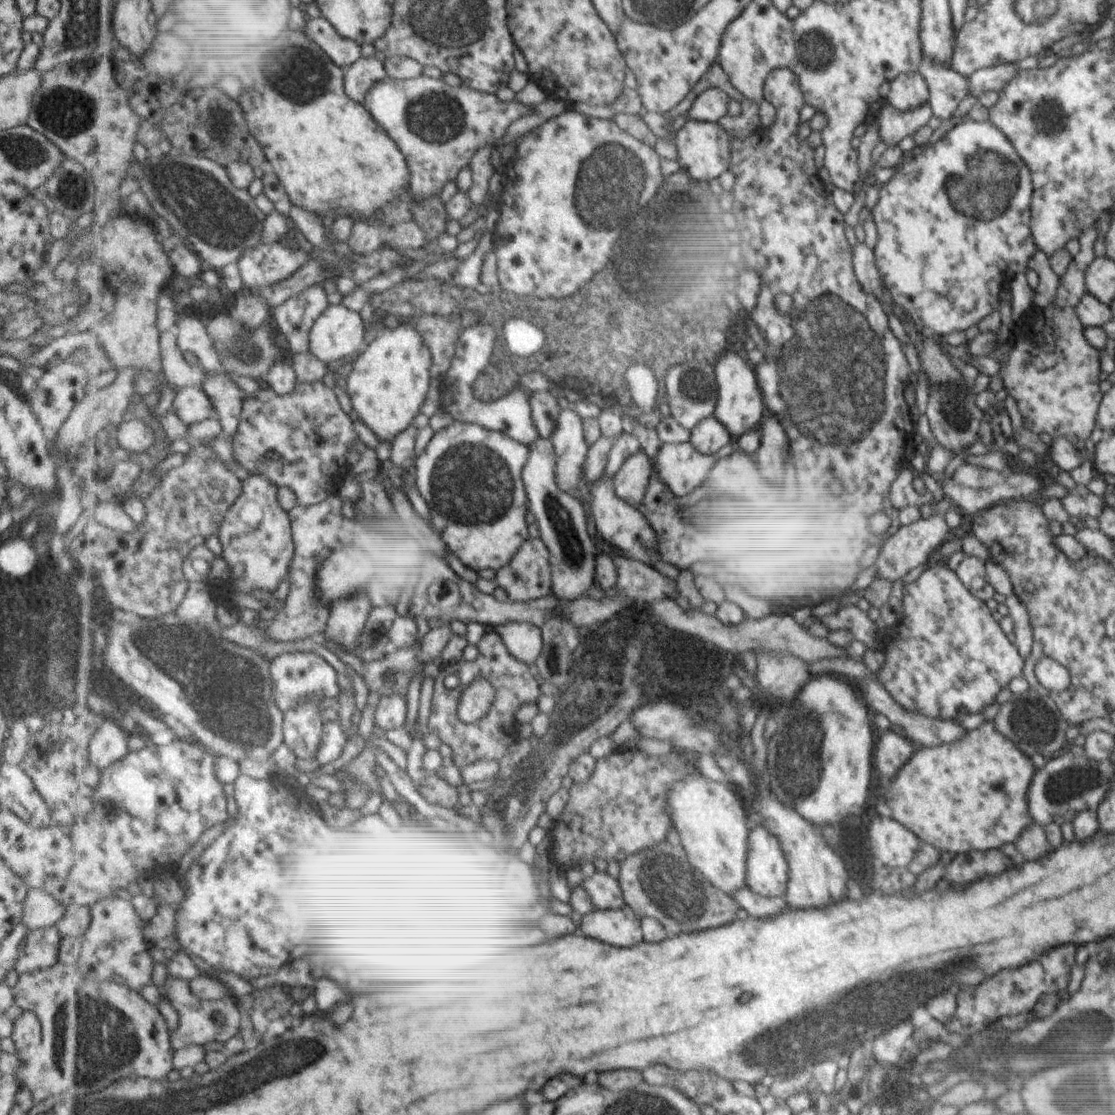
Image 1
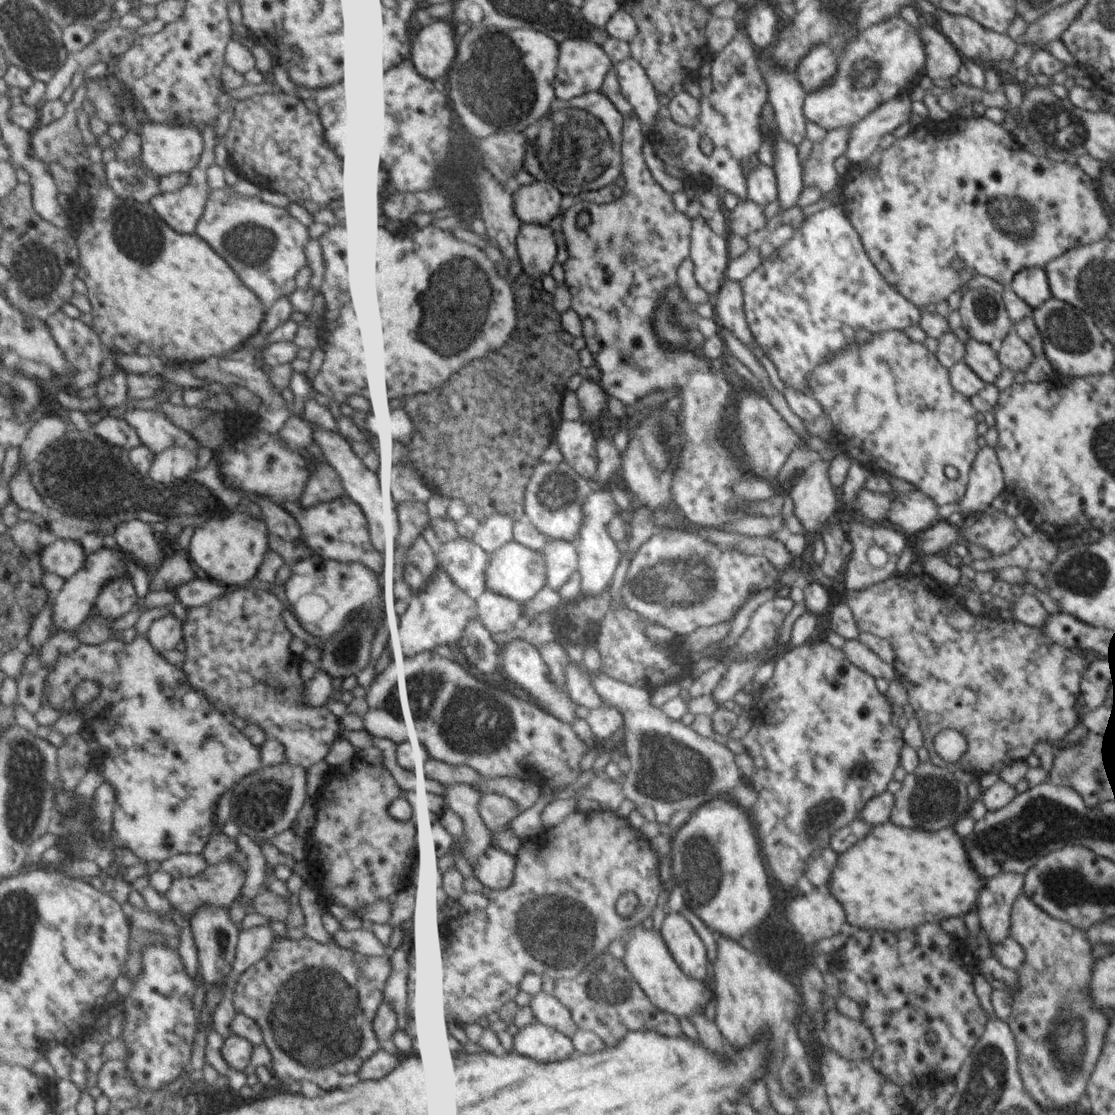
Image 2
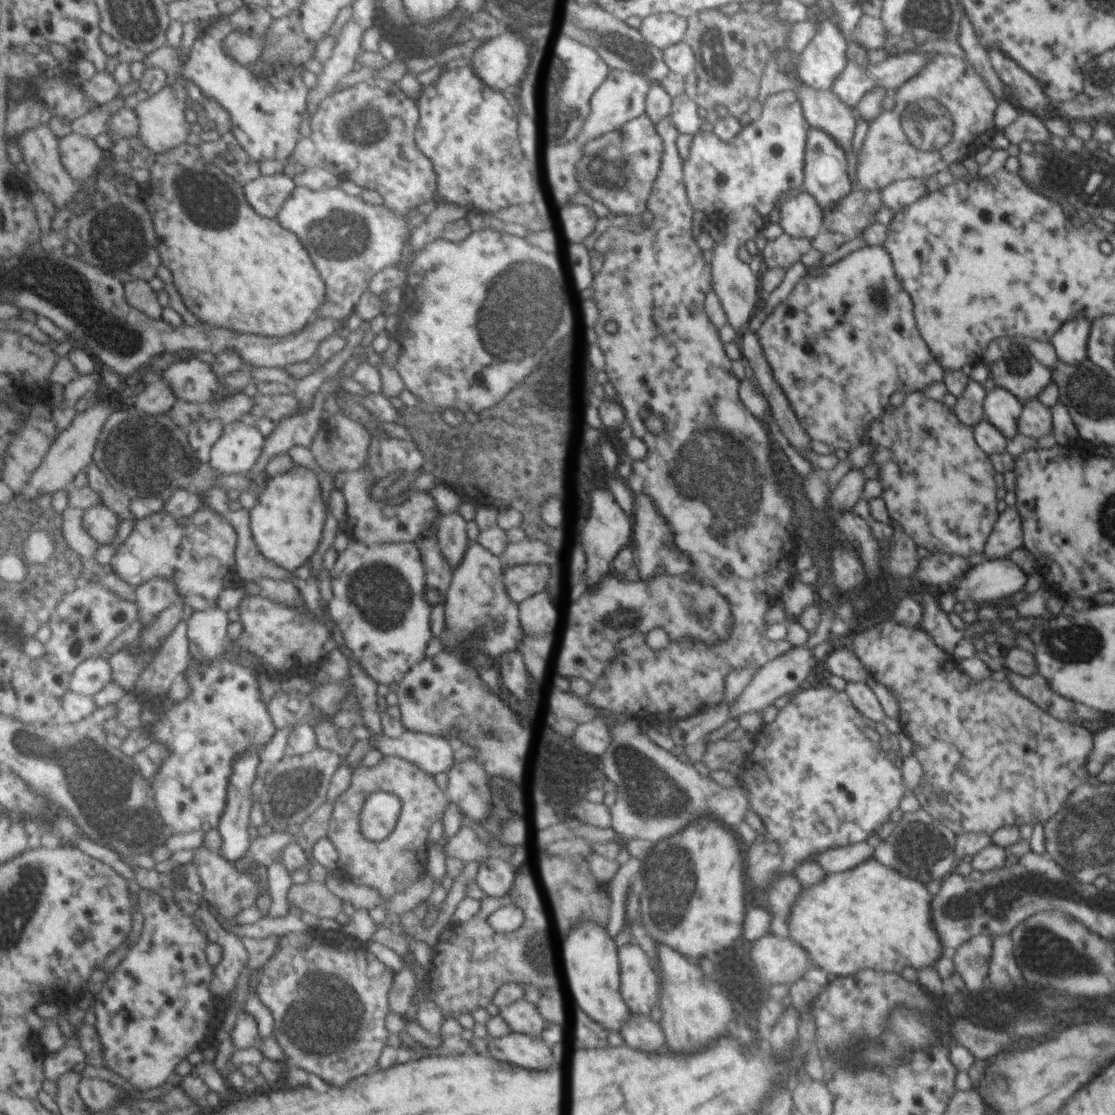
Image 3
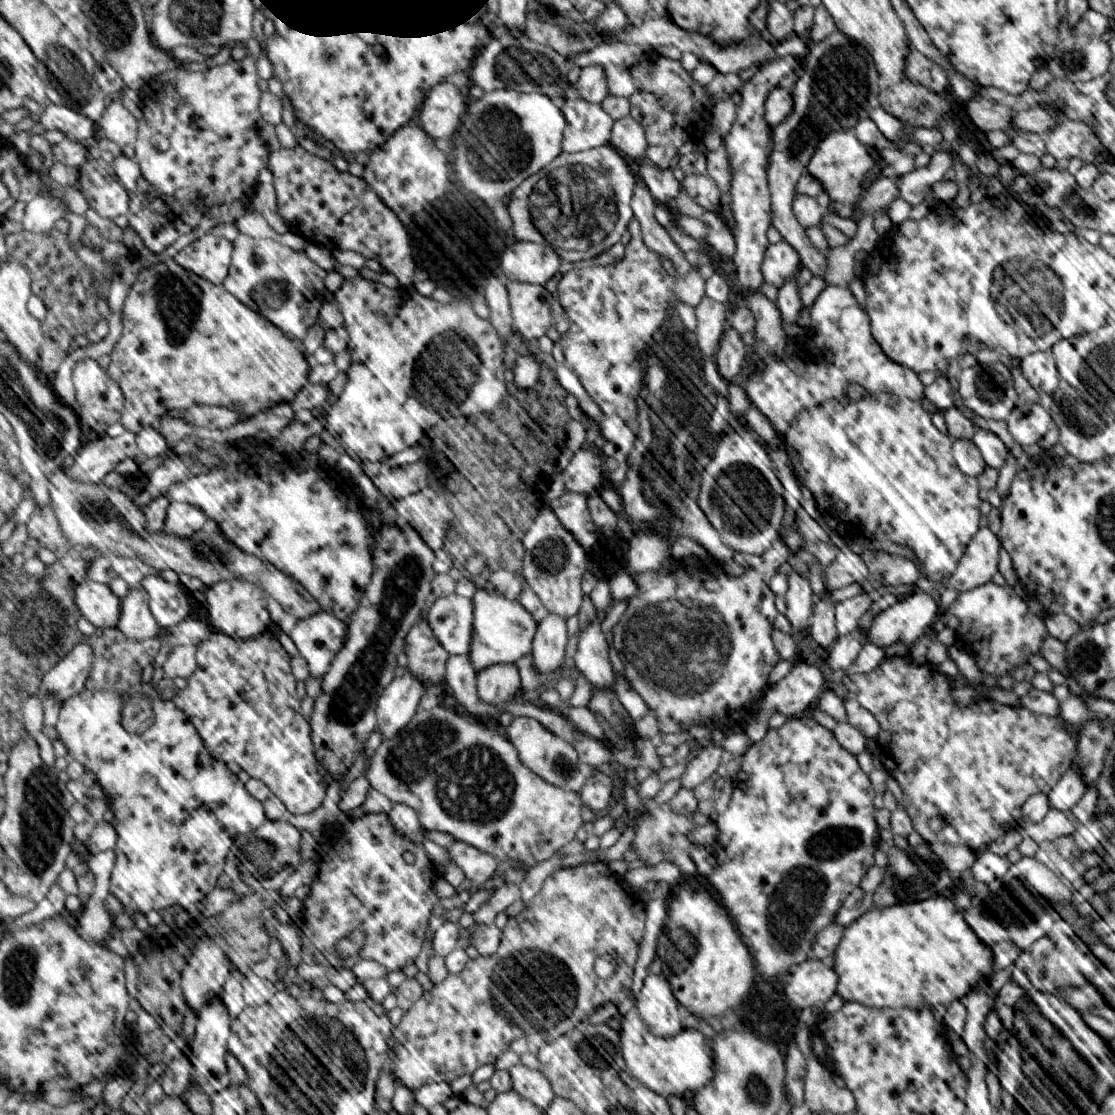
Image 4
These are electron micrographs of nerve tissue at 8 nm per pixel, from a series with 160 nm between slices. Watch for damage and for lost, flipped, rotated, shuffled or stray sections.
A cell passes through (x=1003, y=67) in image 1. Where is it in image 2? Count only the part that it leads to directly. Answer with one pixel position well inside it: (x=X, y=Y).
(x=864, y=137)

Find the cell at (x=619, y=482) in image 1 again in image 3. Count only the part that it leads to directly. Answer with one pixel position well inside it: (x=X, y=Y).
(x=541, y=616)

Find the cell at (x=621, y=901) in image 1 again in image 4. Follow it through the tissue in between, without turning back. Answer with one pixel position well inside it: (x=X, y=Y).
(x=534, y=1084)

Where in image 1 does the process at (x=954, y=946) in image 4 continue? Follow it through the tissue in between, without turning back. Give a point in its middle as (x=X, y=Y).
(x=969, y=796)

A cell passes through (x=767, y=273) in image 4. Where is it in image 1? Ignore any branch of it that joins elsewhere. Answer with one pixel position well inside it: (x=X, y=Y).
(x=907, y=91)

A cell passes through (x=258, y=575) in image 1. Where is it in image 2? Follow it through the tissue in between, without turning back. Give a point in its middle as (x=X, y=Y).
(x=119, y=598)

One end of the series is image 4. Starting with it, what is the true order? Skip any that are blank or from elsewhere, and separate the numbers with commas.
4, 2, 3, 1

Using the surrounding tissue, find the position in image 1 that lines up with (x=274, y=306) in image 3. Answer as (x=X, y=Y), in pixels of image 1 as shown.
(x=376, y=195)

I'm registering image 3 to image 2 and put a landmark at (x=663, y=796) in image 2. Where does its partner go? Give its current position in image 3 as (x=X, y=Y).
(x=645, y=828)

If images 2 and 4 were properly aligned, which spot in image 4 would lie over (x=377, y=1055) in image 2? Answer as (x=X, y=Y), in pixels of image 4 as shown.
(x=371, y=1107)

